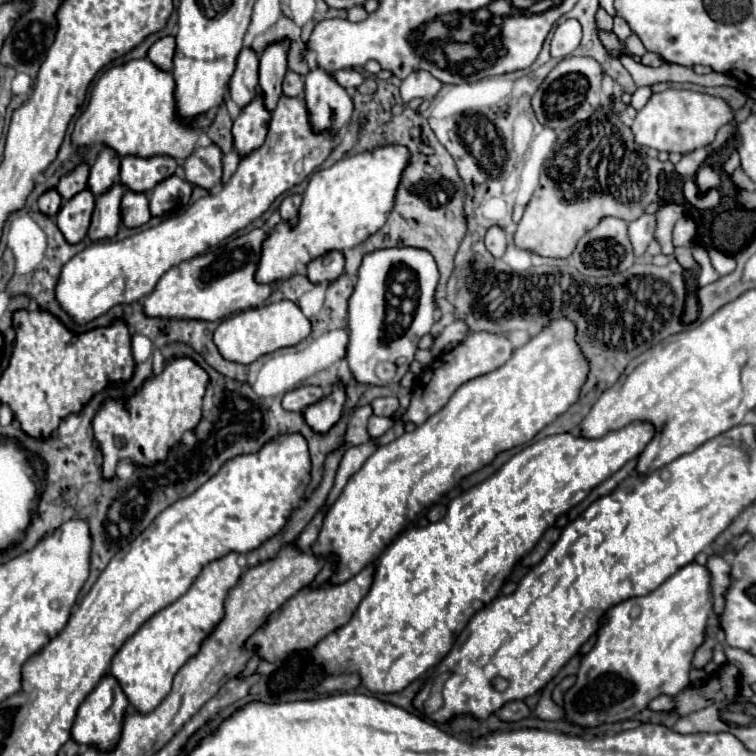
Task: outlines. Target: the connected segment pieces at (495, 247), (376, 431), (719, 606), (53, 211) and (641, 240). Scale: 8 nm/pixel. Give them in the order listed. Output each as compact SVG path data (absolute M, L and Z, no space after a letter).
M492 226L492 228L486 232L484 246L486 246L486 250L488 250L494 258L500 258L500 256L506 252L506 232L504 232L504 228Z
M372 416L370 420L368 420L368 434L372 436L372 438L378 438L378 436L382 436L382 434L386 434L390 428L392 428L392 420L390 418L380 418L380 416Z
M710 556L706 564L712 572L712 592L714 592L714 616L724 612L726 592L730 588L730 564L720 556Z
M56 188L46 190L46 192L40 196L40 200L38 200L40 212L44 212L44 214L48 214L48 216L56 216L58 210L60 210L60 204L62 204L62 198L60 198L60 194L58 194Z
M644 212L638 220L630 222L628 232L636 256L642 256L646 252L646 246L654 240L654 230L656 230L656 214Z

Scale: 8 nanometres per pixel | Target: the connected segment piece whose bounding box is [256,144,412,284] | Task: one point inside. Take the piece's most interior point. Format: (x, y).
(345, 203)

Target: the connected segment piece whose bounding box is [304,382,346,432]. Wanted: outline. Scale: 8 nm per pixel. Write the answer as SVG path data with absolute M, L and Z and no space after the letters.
M336 382L328 396L318 400L318 404L310 404L304 410L304 418L310 424L310 428L316 432L328 432L340 420L344 400L346 400L344 384Z

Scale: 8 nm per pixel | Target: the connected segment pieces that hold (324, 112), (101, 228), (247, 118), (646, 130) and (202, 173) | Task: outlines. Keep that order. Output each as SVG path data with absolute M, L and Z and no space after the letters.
M314 68L306 74L304 100L310 112L310 122L318 132L342 130L354 110L348 92L322 68Z
M116 180L102 196L96 196L96 208L92 214L92 224L88 230L90 240L112 238L120 226L120 200L124 194L124 184Z
M258 92L246 108L242 108L240 116L234 120L234 148L240 152L240 156L260 148L264 144L264 138L268 134L268 122L270 112L264 106L264 96Z
M668 88L664 92L652 94L648 104L634 118L632 132L640 146L650 146L658 152L664 150L664 152L688 154L702 146L712 144L716 138L716 132L722 126L732 124L732 120L734 120L734 112L726 104L726 100L722 100L720 96L710 96L694 90Z
M210 144L208 148L196 148L182 162L182 168L190 184L212 190L222 178L222 152L216 144Z

